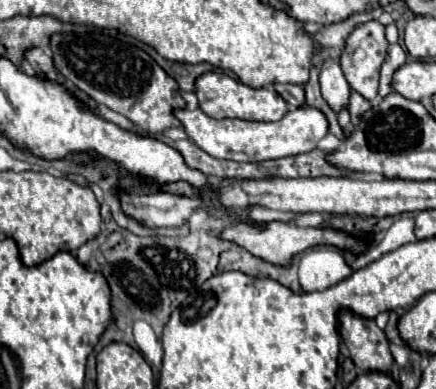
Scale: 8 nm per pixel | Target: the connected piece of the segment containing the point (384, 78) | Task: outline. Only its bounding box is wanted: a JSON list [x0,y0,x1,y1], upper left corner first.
[379,43,405,97]

